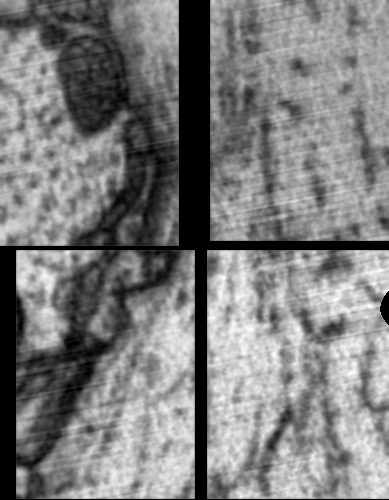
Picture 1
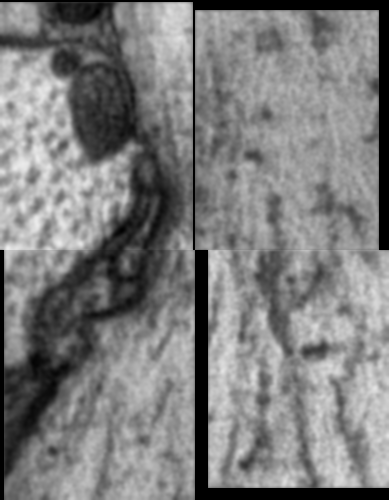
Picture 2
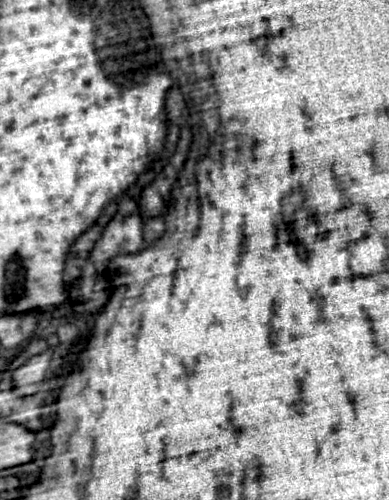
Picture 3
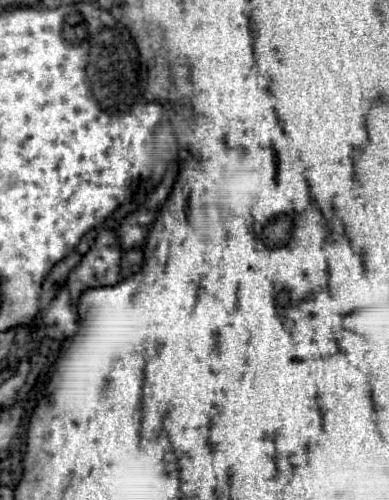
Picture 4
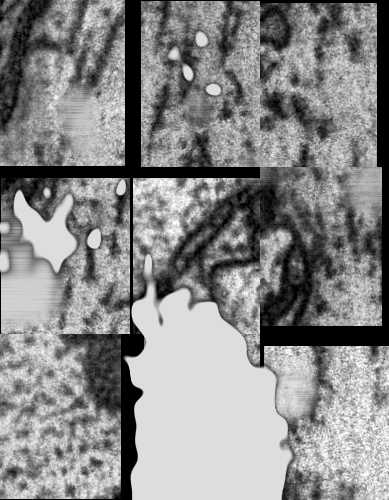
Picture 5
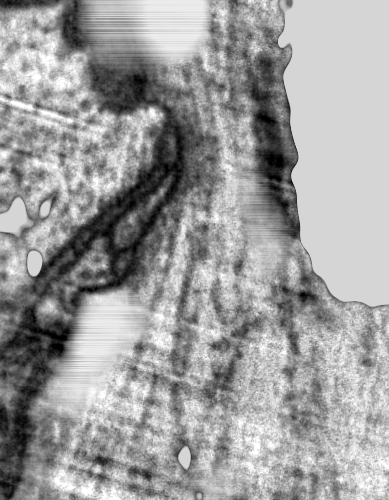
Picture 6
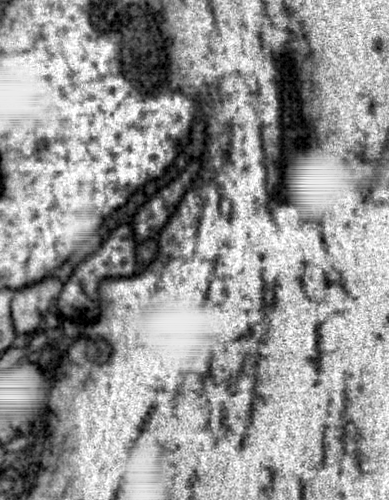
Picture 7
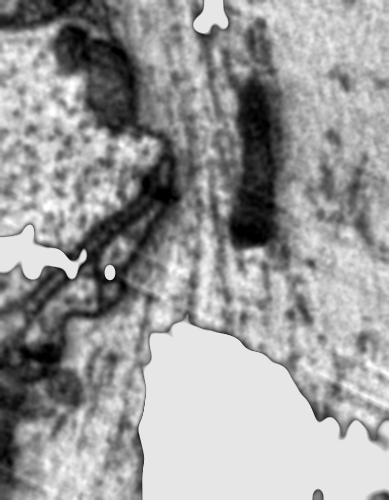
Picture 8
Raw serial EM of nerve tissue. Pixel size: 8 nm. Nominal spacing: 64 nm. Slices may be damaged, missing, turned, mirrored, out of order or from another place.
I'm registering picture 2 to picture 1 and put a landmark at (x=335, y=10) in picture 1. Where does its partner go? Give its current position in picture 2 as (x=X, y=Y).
(x=308, y=65)

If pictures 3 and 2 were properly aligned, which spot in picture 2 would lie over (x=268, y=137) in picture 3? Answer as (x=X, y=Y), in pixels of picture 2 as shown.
(x=231, y=222)

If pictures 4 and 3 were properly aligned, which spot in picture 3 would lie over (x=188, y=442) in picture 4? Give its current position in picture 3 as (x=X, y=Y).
(x=214, y=409)

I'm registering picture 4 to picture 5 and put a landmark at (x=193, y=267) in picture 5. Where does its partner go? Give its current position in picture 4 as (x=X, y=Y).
(x=57, y=293)

